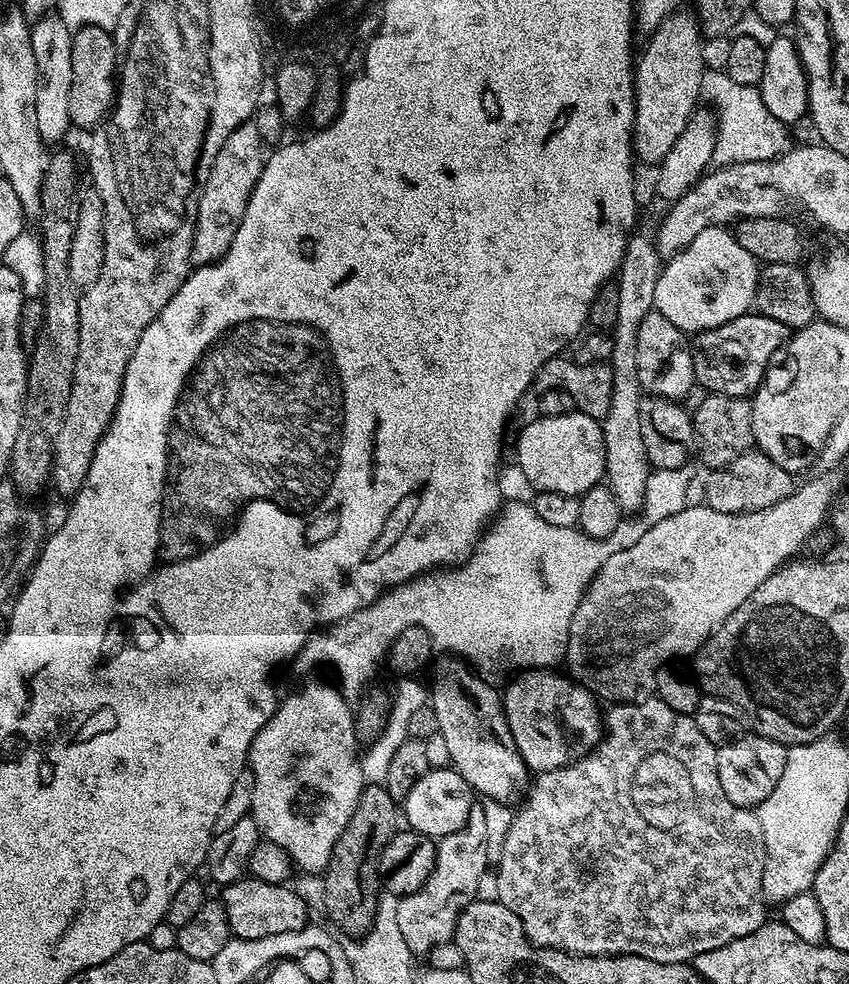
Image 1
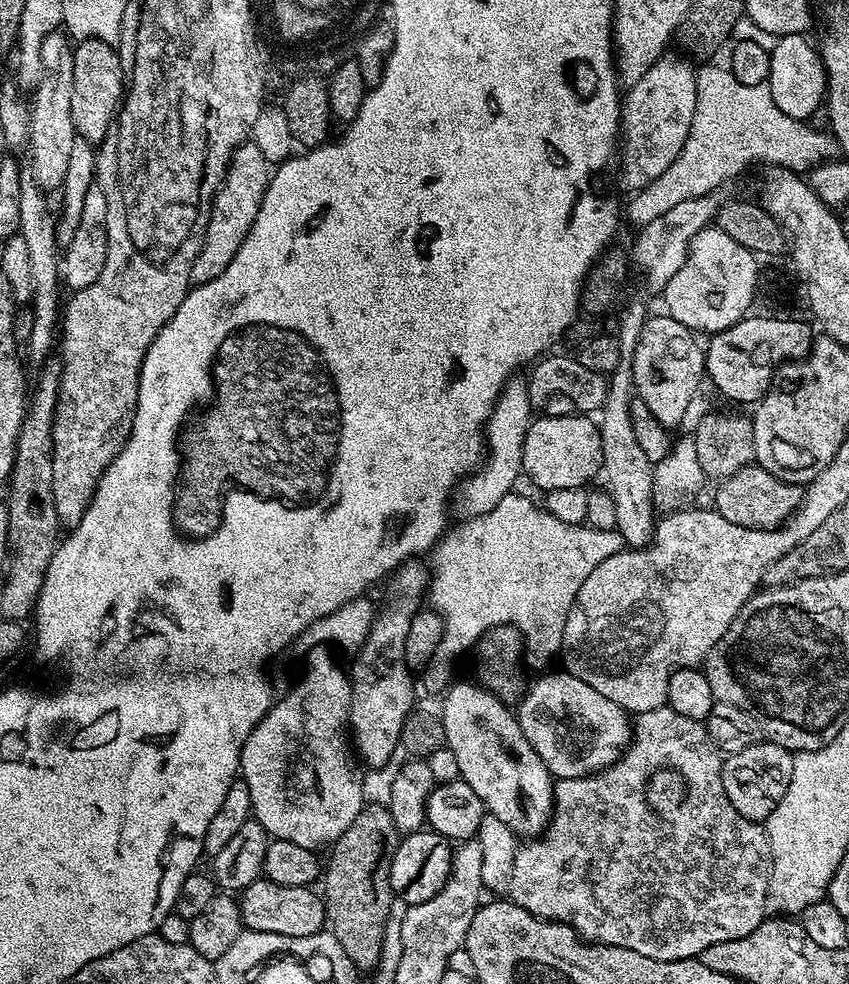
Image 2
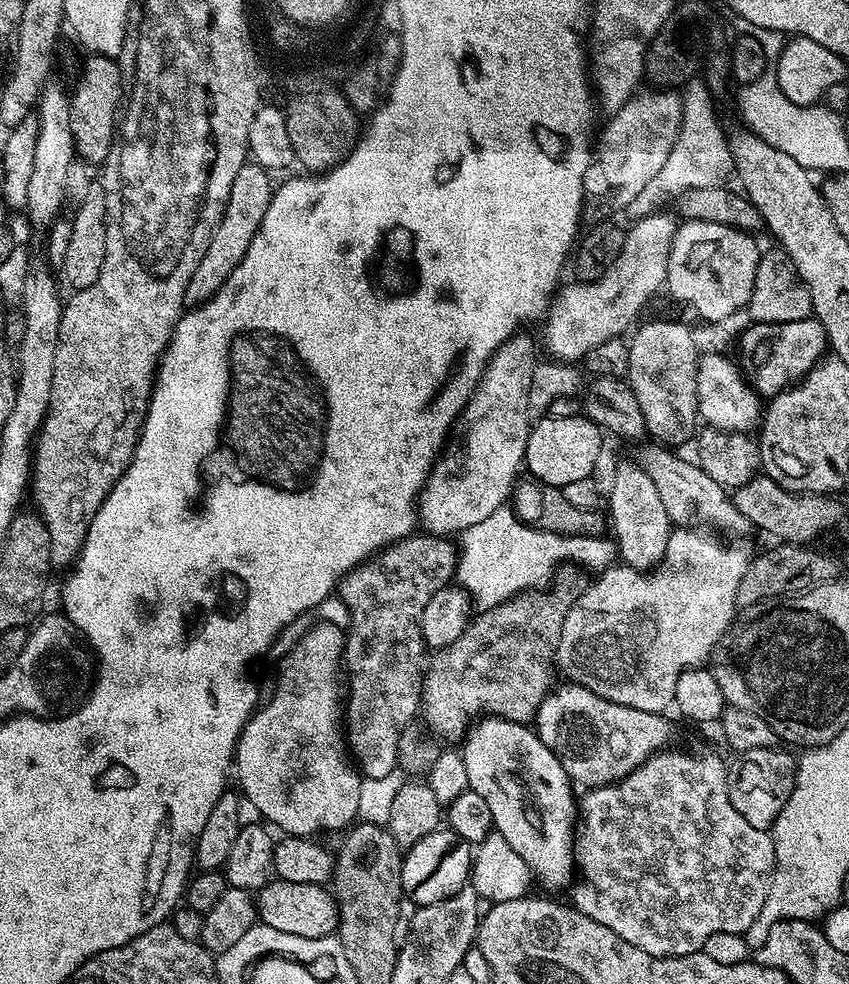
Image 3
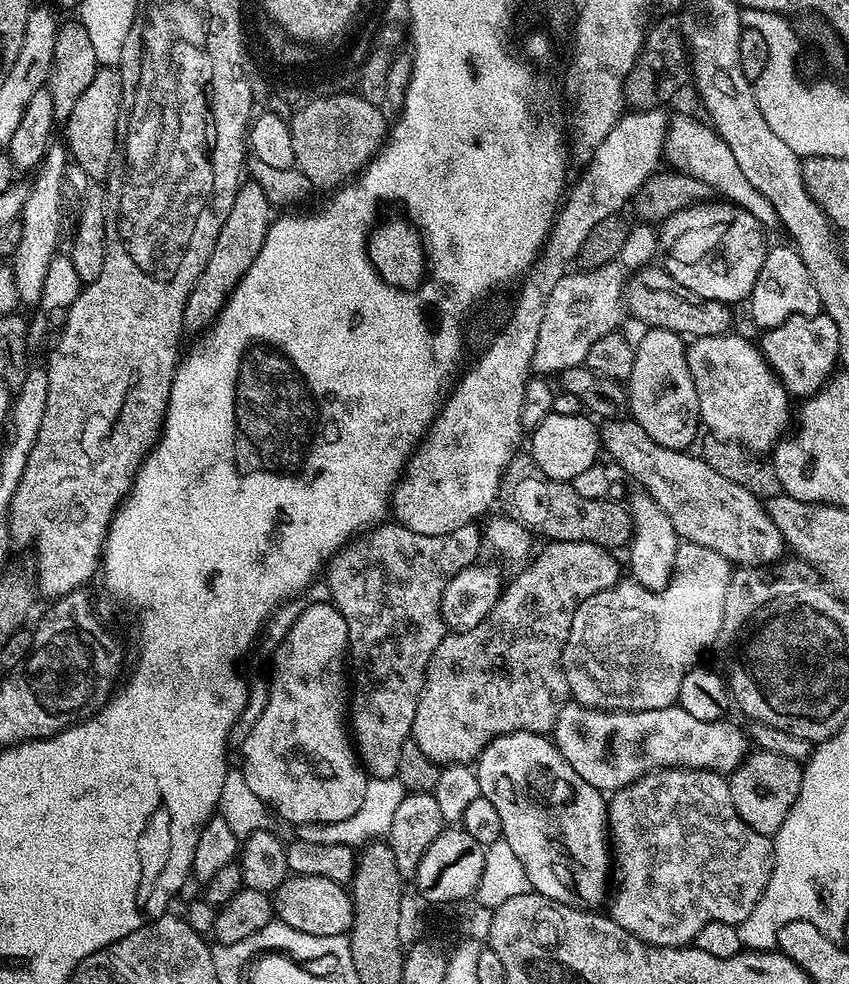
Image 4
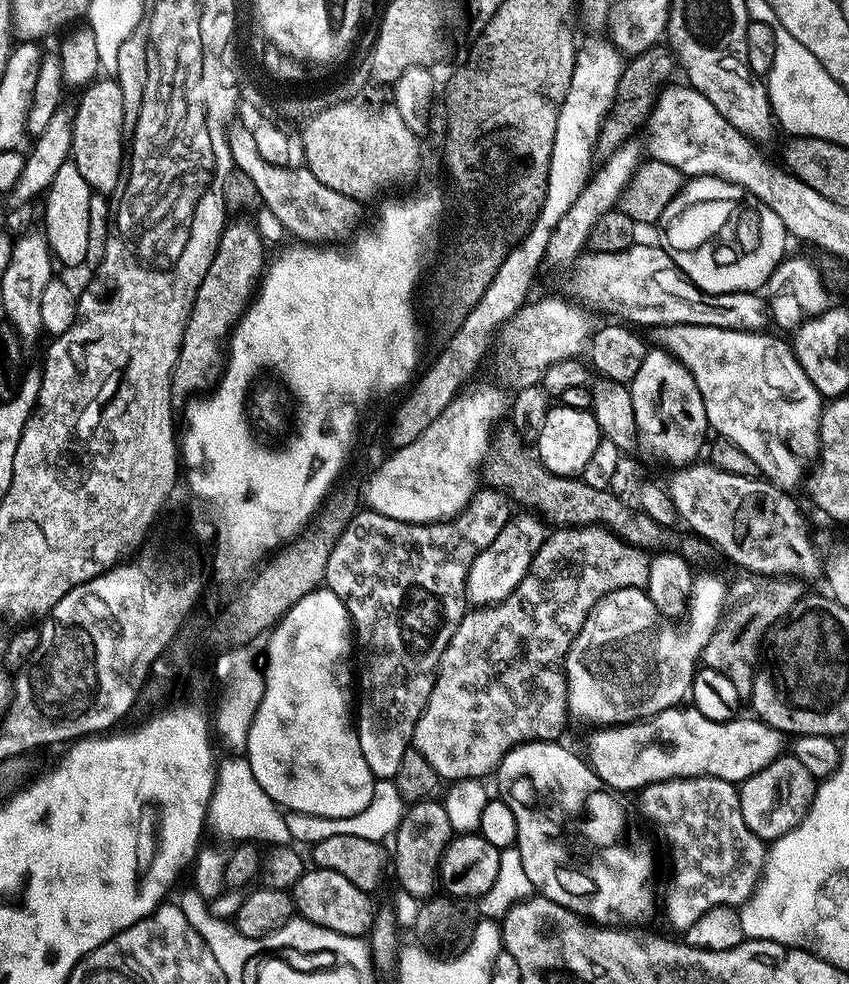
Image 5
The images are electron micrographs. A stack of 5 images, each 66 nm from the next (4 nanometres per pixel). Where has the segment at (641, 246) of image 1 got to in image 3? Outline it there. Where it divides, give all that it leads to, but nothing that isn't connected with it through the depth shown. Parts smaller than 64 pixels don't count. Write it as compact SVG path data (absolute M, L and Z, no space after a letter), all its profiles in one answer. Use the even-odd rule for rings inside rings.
M634 460L620 463L613 476L608 500L608 518L619 559L629 568L649 571L659 564L666 550L672 523L666 506L650 476Z

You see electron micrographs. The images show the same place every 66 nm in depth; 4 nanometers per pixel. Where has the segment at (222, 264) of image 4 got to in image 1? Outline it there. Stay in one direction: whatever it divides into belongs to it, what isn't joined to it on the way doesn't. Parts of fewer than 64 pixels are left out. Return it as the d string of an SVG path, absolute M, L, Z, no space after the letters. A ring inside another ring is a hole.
M255 122L238 126L222 144L214 166L206 178L206 186L200 195L198 214L196 215L196 233L192 243L193 265L214 264L230 250L238 228L246 214L246 206L254 186L264 169L266 159L265 138Z

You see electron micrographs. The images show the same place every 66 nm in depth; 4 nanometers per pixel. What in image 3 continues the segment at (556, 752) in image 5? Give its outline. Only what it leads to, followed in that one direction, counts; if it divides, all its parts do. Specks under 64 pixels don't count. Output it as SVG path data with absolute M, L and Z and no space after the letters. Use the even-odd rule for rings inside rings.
M500 716L477 719L469 727L462 741L462 755L468 787L490 806L493 829L510 842L511 849L522 858L535 879L537 876L548 888L567 889L574 880L574 825L578 820L578 804L574 796L572 800L573 781L562 770L556 755L527 723L515 724Z

